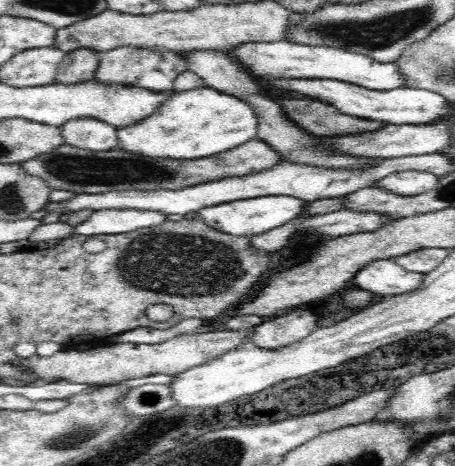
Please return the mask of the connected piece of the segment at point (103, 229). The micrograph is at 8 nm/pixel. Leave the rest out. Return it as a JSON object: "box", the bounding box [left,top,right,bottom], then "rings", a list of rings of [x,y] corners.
{"box":[70,208,168,237],"rings":[[[106,208],[94,211],[88,220],[75,226],[70,235],[84,235],[93,237],[97,234],[122,234],[137,228],[158,226],[166,219],[168,214],[155,210],[136,210],[135,208]]]}

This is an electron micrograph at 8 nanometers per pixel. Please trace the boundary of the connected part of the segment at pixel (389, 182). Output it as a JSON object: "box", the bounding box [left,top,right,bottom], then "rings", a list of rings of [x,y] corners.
{"box":[378,171,438,196],"rings":[[[402,171],[389,174],[378,181],[378,187],[398,195],[412,196],[432,190],[438,182],[438,176],[418,171]]]}

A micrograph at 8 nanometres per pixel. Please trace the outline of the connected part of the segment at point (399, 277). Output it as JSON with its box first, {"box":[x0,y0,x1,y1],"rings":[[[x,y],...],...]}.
{"box":[352,259,424,298],"rings":[[[394,259],[374,260],[358,270],[352,284],[368,290],[378,298],[392,298],[418,290],[424,282],[424,274],[412,273],[399,266]]]}

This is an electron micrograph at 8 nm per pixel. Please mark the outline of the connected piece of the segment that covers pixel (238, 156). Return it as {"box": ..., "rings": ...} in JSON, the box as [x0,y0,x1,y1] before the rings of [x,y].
{"box":[20,138,281,194],"rings":[[[256,138],[236,148],[192,160],[142,158],[142,154],[130,153],[124,149],[94,152],[65,143],[49,153],[21,162],[20,165],[26,172],[46,181],[51,189],[98,194],[124,190],[180,190],[230,176],[258,174],[274,168],[281,161],[281,155],[270,144]]]}

